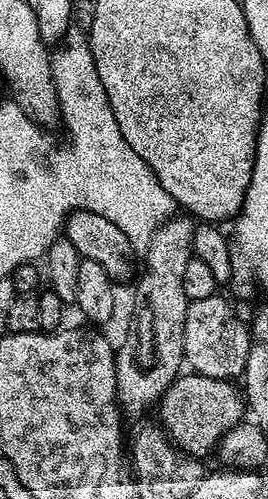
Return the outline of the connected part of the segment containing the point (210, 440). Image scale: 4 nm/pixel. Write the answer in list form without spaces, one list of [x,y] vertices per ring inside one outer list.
[[[183,372],[159,399],[158,410],[158,425],[162,426],[168,438],[180,450],[203,460],[206,459],[206,454],[216,453],[225,432],[229,432],[238,422],[244,421],[245,398],[234,381]]]

